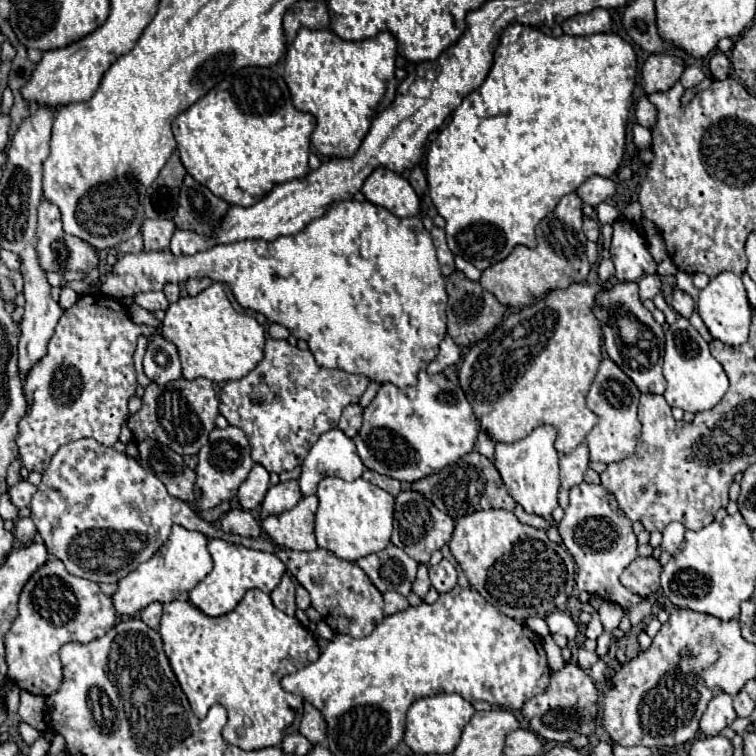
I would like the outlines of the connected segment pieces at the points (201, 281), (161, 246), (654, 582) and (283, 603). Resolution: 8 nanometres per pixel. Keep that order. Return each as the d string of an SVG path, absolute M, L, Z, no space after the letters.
M191 278L191 280L187 280L187 294L189 296L197 296L199 292L203 292L205 288L209 288L211 286L211 278Z
M145 220L143 222L145 252L167 250L173 232L175 232L175 222L173 220Z
M635 558L629 568L621 574L621 584L629 588L633 594L643 598L655 598L659 592L659 574L661 564L655 558Z
M289 572L283 576L281 584L271 592L271 600L279 610L283 610L289 616L295 616L295 582Z

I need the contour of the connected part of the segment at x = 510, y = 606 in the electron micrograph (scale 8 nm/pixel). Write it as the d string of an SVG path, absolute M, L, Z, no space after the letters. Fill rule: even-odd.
M479 510L463 516L455 526L449 548L469 578L469 584L497 610L515 620L525 620L529 616L545 618L549 612L563 610L575 588L575 562L567 564L559 556L557 544L547 538L545 530L521 524L509 510Z

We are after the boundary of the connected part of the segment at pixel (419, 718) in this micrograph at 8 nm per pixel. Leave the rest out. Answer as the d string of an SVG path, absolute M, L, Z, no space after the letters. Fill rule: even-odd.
M437 694L431 698L421 698L407 710L407 730L403 742L411 748L413 754L451 754L457 748L461 732L473 714L475 708L471 702L459 694Z

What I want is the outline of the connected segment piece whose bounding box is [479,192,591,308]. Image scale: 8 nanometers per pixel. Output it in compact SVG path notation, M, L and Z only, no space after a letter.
M575 192L563 196L557 208L545 220L539 222L537 246L535 248L515 246L515 250L505 260L483 270L479 284L485 290L493 292L497 300L501 300L501 304L523 308L539 300L553 288L567 288L573 282L585 282L591 264L587 262L587 254L585 254L587 238L581 230L581 222L583 222L581 206L583 202Z

